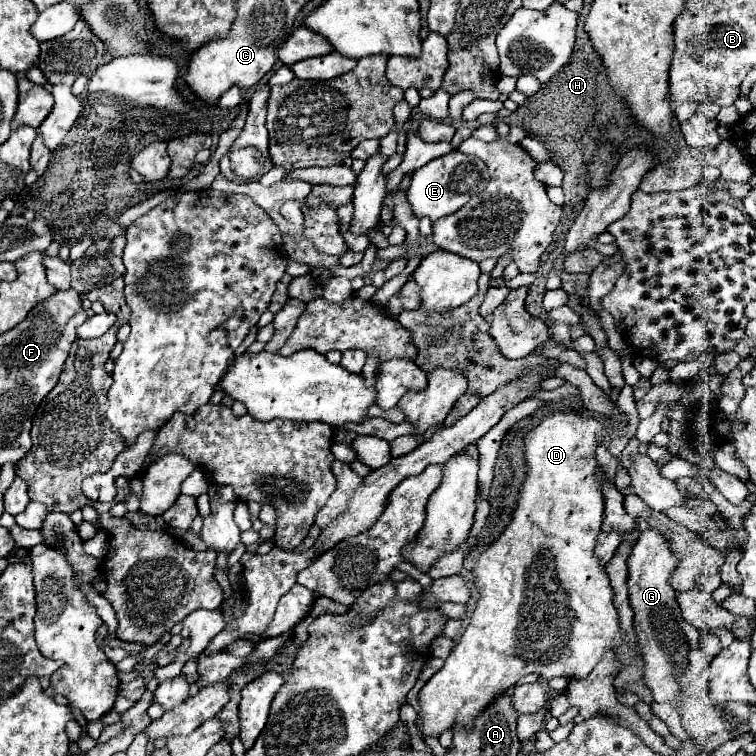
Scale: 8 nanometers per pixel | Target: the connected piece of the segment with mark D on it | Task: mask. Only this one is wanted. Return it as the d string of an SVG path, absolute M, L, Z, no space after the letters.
M556 409L556 411L550 411L548 417L542 419L542 423L534 429L530 429L524 437L524 453L526 453L526 463L528 463L528 475L526 475L526 481L522 483L522 489L520 489L520 497L518 497L518 507L512 515L512 523L504 529L504 533L498 537L498 541L494 541L476 561L476 567L474 567L474 575L476 575L476 587L480 589L480 599L476 603L476 609L470 617L470 623L468 627L464 629L462 637L458 639L454 651L450 653L450 657L446 659L444 667L420 689L420 713L418 713L418 719L416 719L416 729L420 731L422 739L424 737L440 737L442 731L446 729L452 729L454 725L460 725L464 729L470 729L474 725L474 719L488 707L494 703L494 699L502 693L506 693L508 689L512 689L524 675L528 673L536 673L536 675L542 675L542 679L550 681L552 677L586 677L596 665L598 665L598 659L604 655L604 651L608 649L614 649L616 655L620 657L622 661L622 669L628 667L632 663L632 651L630 647L622 641L622 631L620 631L620 625L618 625L618 613L612 605L612 587L610 587L610 579L608 575L604 573L602 565L598 563L598 559L594 557L594 545L596 545L596 537L600 533L600 527L602 527L602 521L604 521L604 495L602 495L602 487L596 483L596 477L594 477L594 469L598 467L596 459L594 459L594 451L600 443L606 443L610 435L610 425L606 419L594 419L594 417L586 417L586 415L576 415L568 409Z

